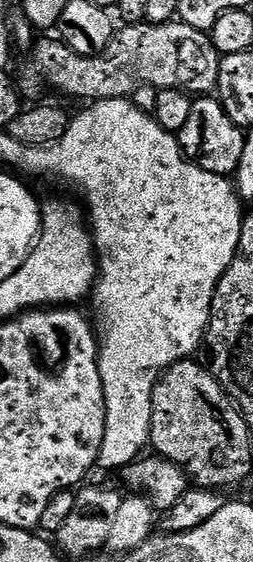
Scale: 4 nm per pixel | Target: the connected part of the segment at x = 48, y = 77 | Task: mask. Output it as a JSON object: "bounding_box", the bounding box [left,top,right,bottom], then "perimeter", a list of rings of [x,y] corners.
{"bounding_box":[20,20,221,103],"perimeter":[[[181,20],[167,21],[165,25],[126,25],[114,34],[114,41],[106,52],[99,57],[82,57],[61,40],[39,40],[29,54],[30,62],[20,76],[20,85],[27,94],[34,93],[47,85],[58,93],[67,93],[70,97],[79,97],[82,103],[93,103],[117,97],[129,98],[138,88],[154,86],[159,91],[181,89],[191,95],[211,94],[218,86],[221,69],[221,54],[215,48],[213,38],[199,29],[182,24]]]}

